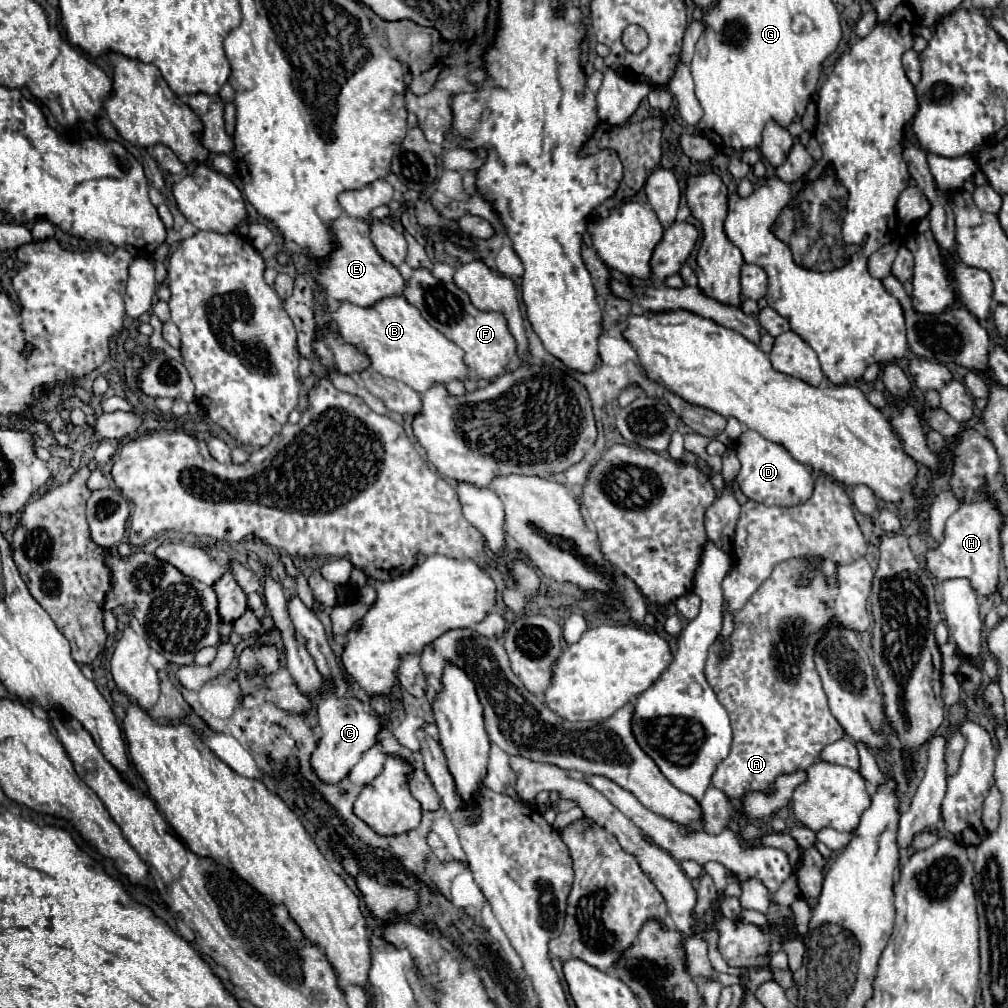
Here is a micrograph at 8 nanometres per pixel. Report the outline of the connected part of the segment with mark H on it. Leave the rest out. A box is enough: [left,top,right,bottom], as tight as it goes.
[926,500,1002,596]

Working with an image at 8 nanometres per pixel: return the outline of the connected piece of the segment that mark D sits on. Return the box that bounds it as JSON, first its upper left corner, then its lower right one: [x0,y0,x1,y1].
[736,430,814,506]

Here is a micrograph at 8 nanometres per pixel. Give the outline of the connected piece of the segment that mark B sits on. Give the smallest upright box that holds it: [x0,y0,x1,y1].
[332,298,468,392]

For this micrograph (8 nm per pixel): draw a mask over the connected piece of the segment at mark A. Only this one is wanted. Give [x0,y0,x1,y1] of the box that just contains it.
[706,558,874,810]

